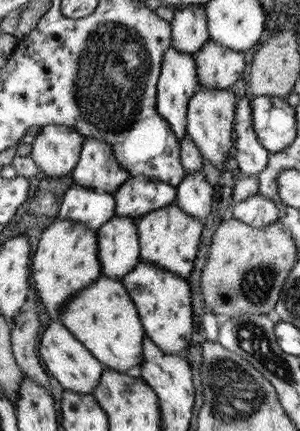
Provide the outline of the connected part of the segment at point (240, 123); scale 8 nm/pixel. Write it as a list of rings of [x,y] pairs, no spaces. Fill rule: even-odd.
[[[252,96],[239,97],[236,117],[236,149],[234,164],[244,175],[259,174],[268,166],[268,156],[271,154],[256,135],[253,125],[254,110]]]

